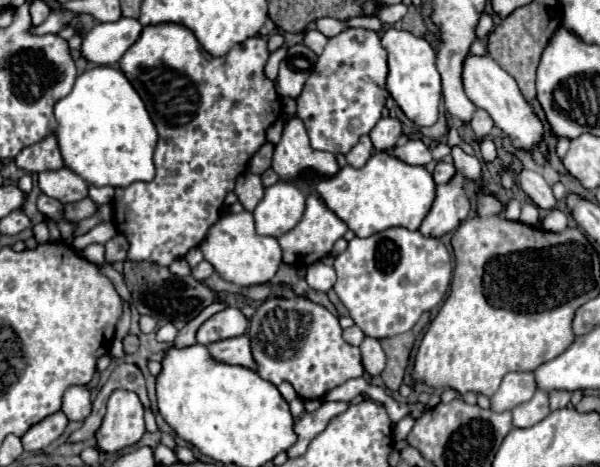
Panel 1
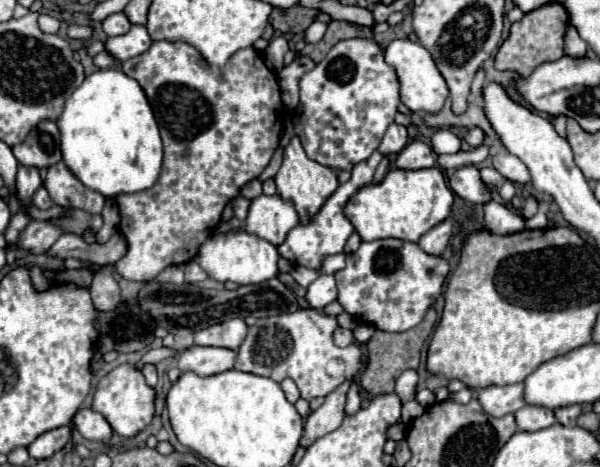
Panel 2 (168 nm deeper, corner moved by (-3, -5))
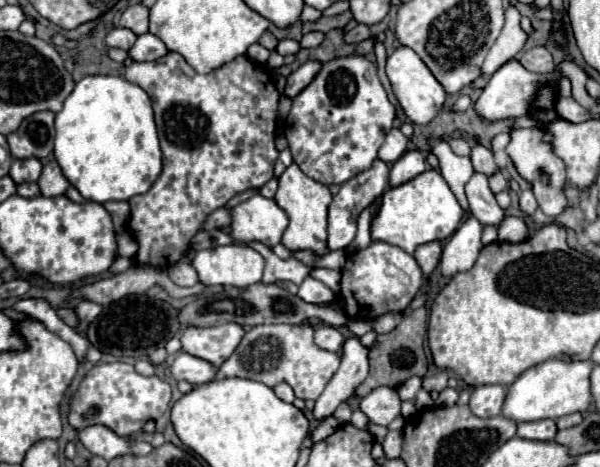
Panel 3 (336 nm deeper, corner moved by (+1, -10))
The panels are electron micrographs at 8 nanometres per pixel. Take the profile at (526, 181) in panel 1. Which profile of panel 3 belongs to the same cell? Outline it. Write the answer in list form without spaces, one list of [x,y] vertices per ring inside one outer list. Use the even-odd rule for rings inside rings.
[[[477,144],[477,146],[471,150],[471,160],[473,160],[475,172],[481,172],[481,174],[485,174],[485,176],[493,176],[495,172],[501,170],[501,168],[497,166],[491,150],[485,148],[485,146],[481,146],[481,144]]]

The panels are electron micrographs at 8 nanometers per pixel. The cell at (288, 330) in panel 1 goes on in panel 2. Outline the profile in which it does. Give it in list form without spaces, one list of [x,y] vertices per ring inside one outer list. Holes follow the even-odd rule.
[[[299,309],[297,313],[265,317],[249,327],[245,341],[237,351],[235,369],[269,377],[277,383],[291,377],[305,401],[325,397],[341,385],[341,381],[353,379],[363,367],[361,349],[357,345],[337,347],[333,343],[333,329],[337,329],[337,319],[315,309]]]

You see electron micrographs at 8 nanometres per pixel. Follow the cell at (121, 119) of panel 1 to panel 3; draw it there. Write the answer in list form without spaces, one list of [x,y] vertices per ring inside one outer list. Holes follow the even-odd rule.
[[[85,76],[79,80],[75,90],[65,100],[63,110],[55,116],[55,130],[54,158],[59,162],[65,178],[87,200],[103,204],[109,200],[129,200],[131,196],[145,194],[161,172],[161,148],[151,100],[145,90],[121,76]]]

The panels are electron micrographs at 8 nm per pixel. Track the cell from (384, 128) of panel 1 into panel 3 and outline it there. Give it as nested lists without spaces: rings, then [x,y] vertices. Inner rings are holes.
[[[393,128],[379,148],[379,160],[393,164],[407,150],[407,144],[409,144],[409,138],[405,138],[397,128]]]

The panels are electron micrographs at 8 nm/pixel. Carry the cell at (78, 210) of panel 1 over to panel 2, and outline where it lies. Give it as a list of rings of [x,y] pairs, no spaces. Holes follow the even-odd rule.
[[[29,221],[29,225],[19,233],[17,247],[31,253],[45,253],[61,235],[61,229],[49,221]]]

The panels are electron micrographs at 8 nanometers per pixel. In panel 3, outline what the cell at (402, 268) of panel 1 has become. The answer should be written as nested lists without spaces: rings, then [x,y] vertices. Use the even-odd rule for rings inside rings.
[[[371,242],[365,250],[357,250],[357,254],[347,260],[341,274],[339,294],[349,318],[377,318],[387,312],[403,312],[417,298],[425,282],[417,260],[387,242]]]

